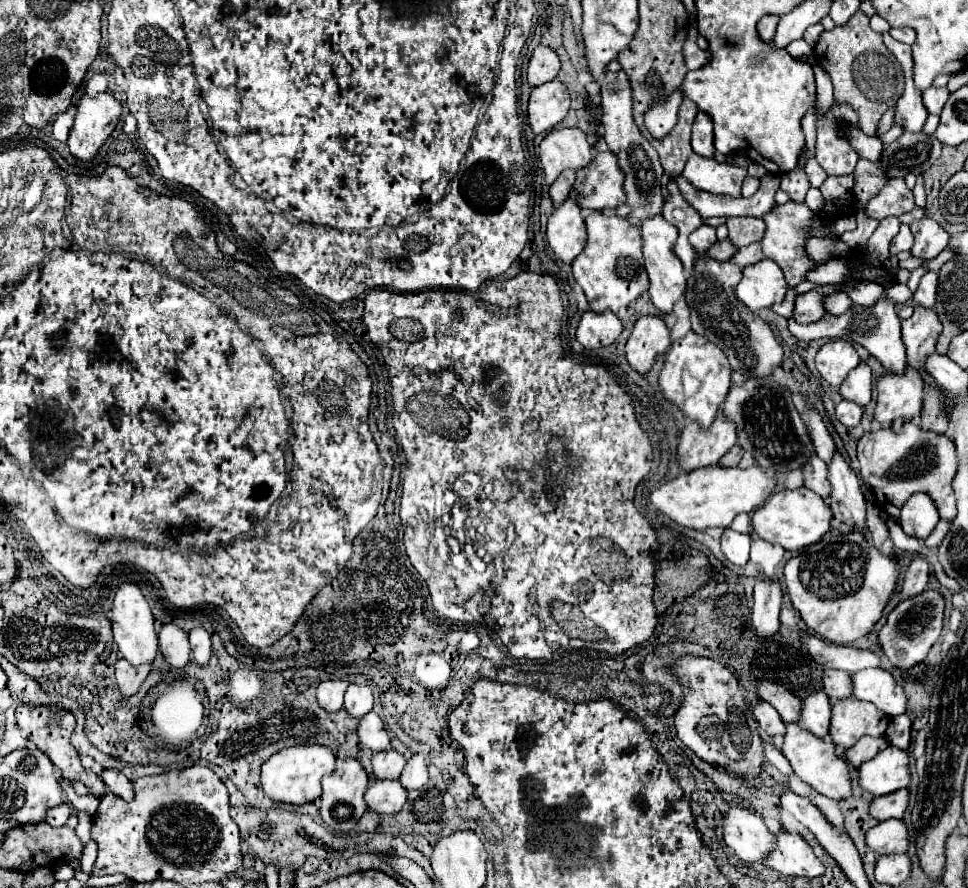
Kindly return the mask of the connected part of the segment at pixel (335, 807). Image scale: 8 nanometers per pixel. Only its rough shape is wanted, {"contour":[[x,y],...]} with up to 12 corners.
{"contour":[[337,760],[321,780],[321,818],[349,834],[367,812],[367,772]]}

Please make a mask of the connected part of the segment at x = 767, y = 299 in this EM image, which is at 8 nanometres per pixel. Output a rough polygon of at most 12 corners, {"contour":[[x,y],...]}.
{"contour":[[765,258],[743,268],[735,294],[751,312],[781,302],[781,268]]}

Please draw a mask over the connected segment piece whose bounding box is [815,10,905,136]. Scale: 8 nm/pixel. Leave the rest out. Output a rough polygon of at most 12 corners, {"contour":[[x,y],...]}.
{"contour":[[857,10],[815,54],[861,132],[905,88],[903,68]]}

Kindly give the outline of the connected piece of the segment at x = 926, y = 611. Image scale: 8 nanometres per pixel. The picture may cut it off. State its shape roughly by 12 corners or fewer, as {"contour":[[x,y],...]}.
{"contour":[[925,590],[879,630],[889,662],[923,662],[943,628],[945,600]]}

